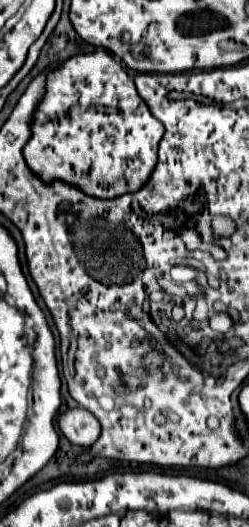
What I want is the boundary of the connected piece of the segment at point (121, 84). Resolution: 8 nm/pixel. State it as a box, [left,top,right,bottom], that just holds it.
[24,49,164,199]

